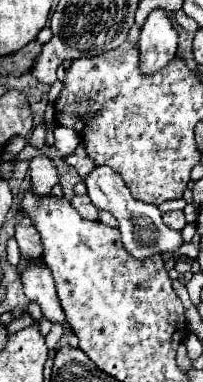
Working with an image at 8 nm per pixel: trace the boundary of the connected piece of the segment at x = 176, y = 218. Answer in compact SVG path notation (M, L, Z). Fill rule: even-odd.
M176 210L176 212L166 212L164 216L164 224L168 226L168 228L172 228L172 230L182 230L184 226L186 226L186 222L184 222L184 212L180 212L180 210Z

